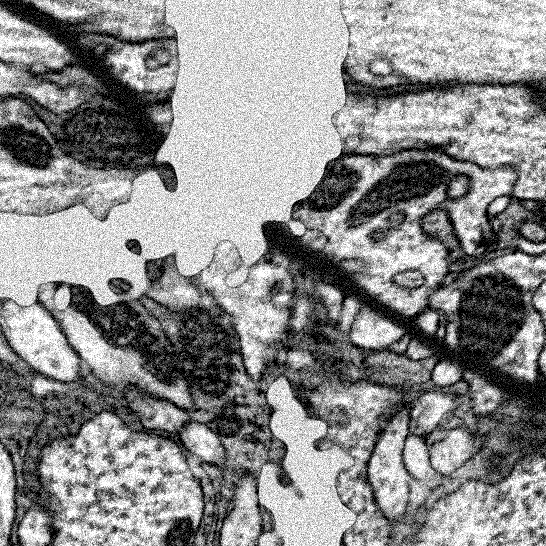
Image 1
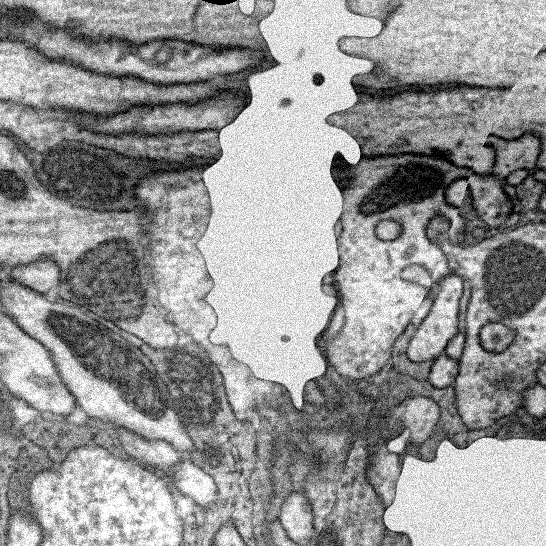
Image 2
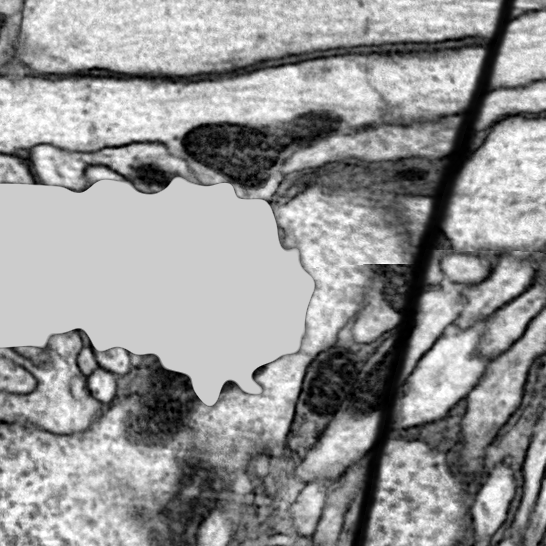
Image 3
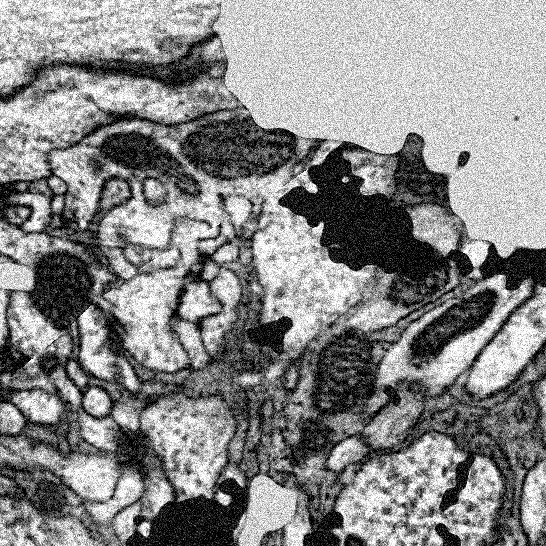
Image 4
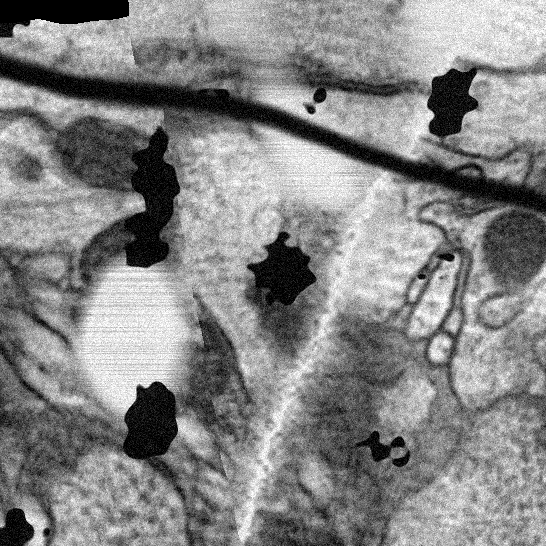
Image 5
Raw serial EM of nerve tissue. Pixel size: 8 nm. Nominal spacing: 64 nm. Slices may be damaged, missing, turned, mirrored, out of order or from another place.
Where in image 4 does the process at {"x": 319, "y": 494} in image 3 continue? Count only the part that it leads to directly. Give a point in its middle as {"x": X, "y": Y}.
{"x": 348, "y": 453}

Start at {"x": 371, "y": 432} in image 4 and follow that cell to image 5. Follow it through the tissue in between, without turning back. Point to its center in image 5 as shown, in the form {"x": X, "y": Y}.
{"x": 179, "y": 461}

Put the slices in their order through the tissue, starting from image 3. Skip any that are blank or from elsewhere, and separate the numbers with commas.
3, 5, 2, 1, 4

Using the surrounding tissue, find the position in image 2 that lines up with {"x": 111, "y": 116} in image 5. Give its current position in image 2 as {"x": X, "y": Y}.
{"x": 95, "y": 141}

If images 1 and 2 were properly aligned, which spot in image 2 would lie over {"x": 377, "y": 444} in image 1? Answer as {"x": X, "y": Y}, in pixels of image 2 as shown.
{"x": 374, "y": 444}

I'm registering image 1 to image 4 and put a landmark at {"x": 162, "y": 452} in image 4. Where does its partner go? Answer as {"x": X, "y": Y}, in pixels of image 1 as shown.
{"x": 379, "y": 425}

